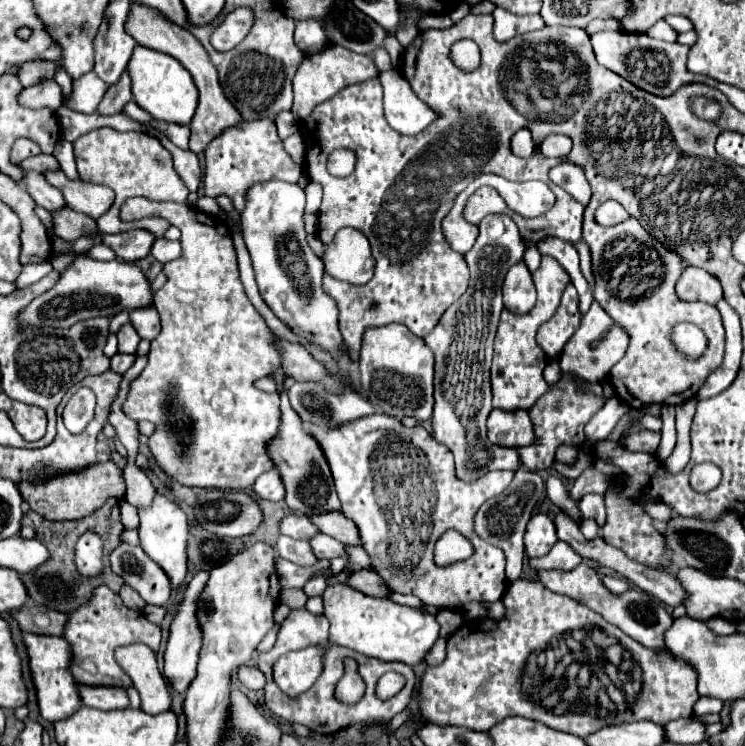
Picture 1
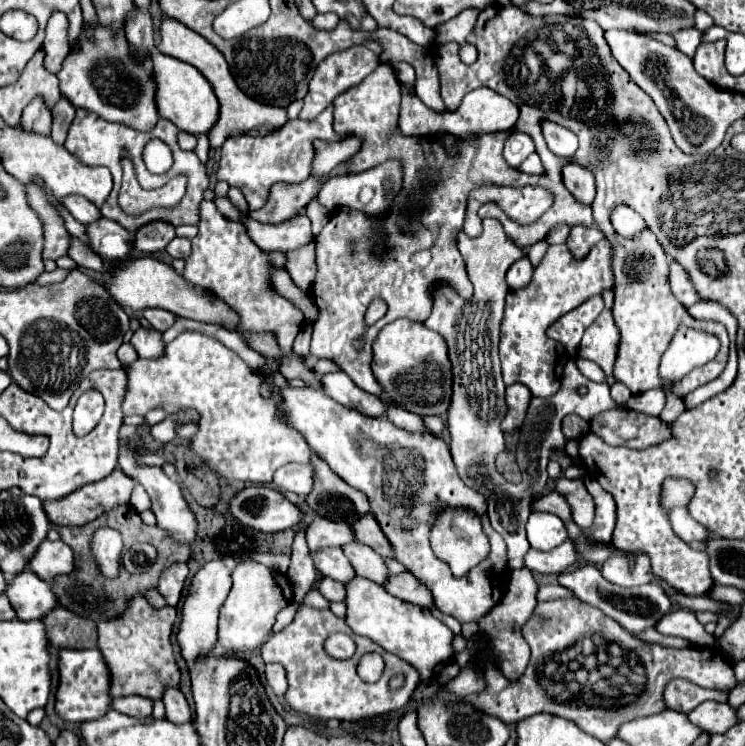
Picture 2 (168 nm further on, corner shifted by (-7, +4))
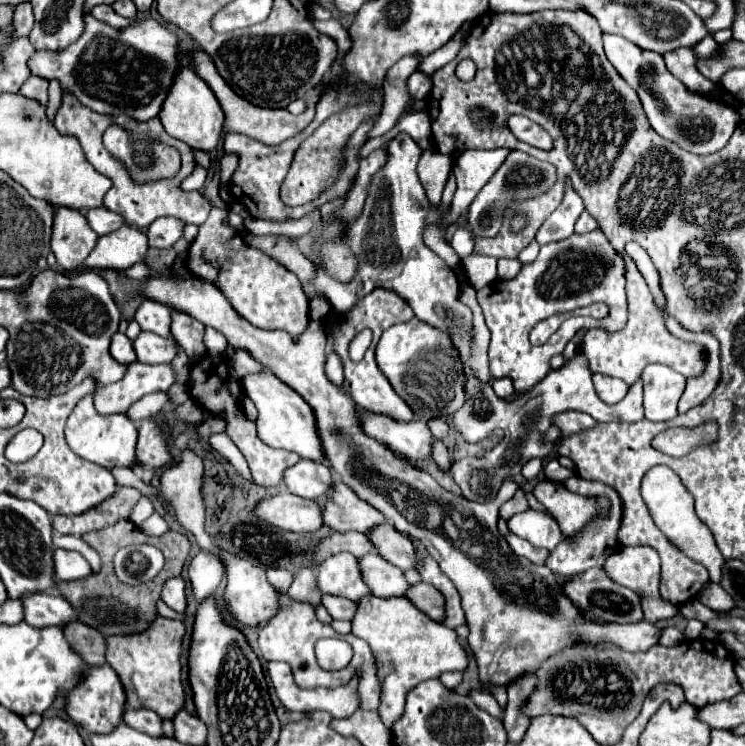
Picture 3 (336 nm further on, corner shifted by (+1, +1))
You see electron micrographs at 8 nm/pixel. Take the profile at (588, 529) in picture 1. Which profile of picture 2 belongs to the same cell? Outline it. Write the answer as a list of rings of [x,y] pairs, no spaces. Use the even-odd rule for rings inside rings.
[[[559,476],[555,480],[555,490],[571,506],[571,516],[579,528],[589,528],[593,524],[593,498],[589,496],[583,480],[567,480]]]

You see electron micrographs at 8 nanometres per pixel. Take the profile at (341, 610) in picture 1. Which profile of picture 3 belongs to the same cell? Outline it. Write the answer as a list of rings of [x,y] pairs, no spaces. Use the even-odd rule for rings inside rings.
[[[365,595],[365,599],[357,601],[357,615],[351,619],[351,625],[351,633],[365,639],[377,657],[377,675],[383,687],[379,715],[387,729],[393,729],[393,723],[401,719],[405,695],[417,683],[435,679],[445,671],[463,671],[467,667],[467,657],[455,631],[429,619],[405,597]]]

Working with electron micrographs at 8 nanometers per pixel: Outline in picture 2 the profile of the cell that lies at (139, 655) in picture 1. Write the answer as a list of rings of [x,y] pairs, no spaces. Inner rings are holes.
[[[169,688],[163,696],[163,702],[167,708],[167,720],[173,720],[173,724],[191,722],[191,710],[187,712],[187,700],[179,690]]]

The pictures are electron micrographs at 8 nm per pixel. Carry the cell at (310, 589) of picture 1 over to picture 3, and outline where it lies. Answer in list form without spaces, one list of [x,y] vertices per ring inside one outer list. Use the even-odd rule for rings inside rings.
[[[323,595],[323,607],[331,613],[333,619],[347,619],[351,621],[353,613],[355,613],[355,603],[349,599],[341,599],[335,595]]]

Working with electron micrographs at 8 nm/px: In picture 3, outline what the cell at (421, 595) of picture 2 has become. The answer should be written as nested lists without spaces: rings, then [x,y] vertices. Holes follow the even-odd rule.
[[[415,583],[409,587],[405,597],[435,621],[443,617],[443,595],[429,583]]]

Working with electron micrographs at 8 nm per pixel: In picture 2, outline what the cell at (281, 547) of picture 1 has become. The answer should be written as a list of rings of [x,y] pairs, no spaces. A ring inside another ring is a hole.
[[[327,548],[321,552],[311,552],[311,558],[315,562],[315,568],[323,576],[329,576],[329,578],[339,580],[343,584],[347,584],[349,580],[355,578],[355,570],[349,564],[349,560],[341,548]]]

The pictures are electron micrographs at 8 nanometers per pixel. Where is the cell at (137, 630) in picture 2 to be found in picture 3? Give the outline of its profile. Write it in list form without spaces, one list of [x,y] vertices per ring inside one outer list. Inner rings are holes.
[[[157,617],[153,627],[141,635],[109,635],[105,637],[107,651],[105,659],[115,669],[127,695],[127,707],[131,709],[151,709],[163,719],[173,719],[173,715],[183,707],[183,687],[181,687],[181,639],[185,627],[183,621]]]

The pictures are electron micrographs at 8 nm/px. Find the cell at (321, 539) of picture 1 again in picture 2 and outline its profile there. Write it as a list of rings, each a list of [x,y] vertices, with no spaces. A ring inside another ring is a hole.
[[[353,542],[353,544],[347,544],[343,548],[343,552],[345,552],[345,556],[349,556],[357,576],[373,580],[377,584],[383,584],[387,580],[389,570],[385,566],[385,558],[381,558],[373,548],[369,548],[361,542]]]

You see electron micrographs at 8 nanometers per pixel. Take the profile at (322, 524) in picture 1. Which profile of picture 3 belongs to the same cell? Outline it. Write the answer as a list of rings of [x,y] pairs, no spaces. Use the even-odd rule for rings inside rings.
[[[381,523],[381,527],[373,527],[373,531],[367,533],[369,541],[373,543],[375,551],[389,563],[393,563],[395,567],[407,571],[415,567],[415,551],[409,539],[405,539],[405,535],[401,535],[393,523]]]

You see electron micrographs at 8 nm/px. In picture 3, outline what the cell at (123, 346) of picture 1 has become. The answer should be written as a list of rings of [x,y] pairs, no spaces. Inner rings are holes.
[[[149,331],[139,333],[139,337],[133,341],[133,349],[137,353],[137,359],[141,363],[149,363],[149,365],[171,363],[175,353],[177,353],[171,339],[153,335]]]

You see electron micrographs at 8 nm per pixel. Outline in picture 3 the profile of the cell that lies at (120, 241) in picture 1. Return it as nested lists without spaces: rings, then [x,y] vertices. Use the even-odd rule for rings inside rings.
[[[161,217],[161,219],[155,219],[149,229],[147,229],[147,235],[149,235],[149,247],[155,247],[155,249],[169,249],[173,247],[173,243],[183,235],[183,221],[175,219],[175,217]]]

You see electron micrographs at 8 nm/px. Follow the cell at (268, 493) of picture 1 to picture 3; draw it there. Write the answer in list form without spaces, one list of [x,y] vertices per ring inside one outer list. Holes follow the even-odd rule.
[[[301,459],[299,463],[283,471],[283,483],[293,495],[305,499],[317,499],[329,491],[333,479],[331,471],[325,465]]]

